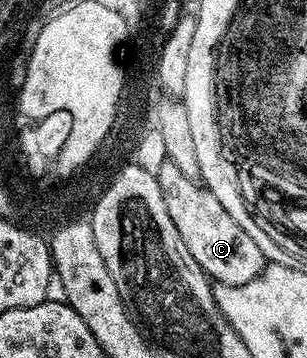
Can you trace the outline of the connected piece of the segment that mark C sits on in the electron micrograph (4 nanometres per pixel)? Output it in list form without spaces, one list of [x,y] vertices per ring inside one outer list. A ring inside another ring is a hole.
[[[170,161],[157,170],[159,186],[165,196],[165,208],[173,224],[177,224],[177,232],[181,232],[181,240],[185,240],[185,248],[189,248],[189,256],[201,264],[207,277],[224,286],[240,286],[249,284],[256,278],[265,265],[261,248],[253,244],[253,240],[241,229],[241,224],[233,220],[231,210],[217,201],[217,196],[209,192],[207,187],[198,181],[189,179]]]

